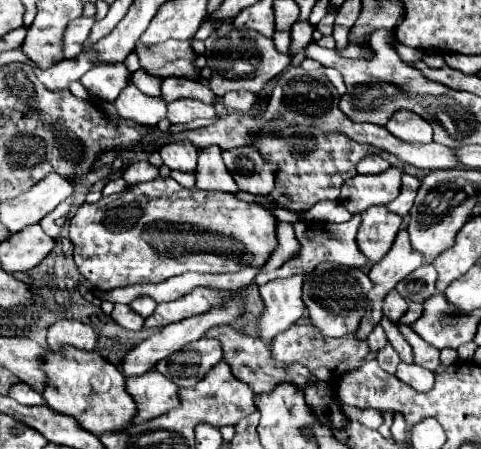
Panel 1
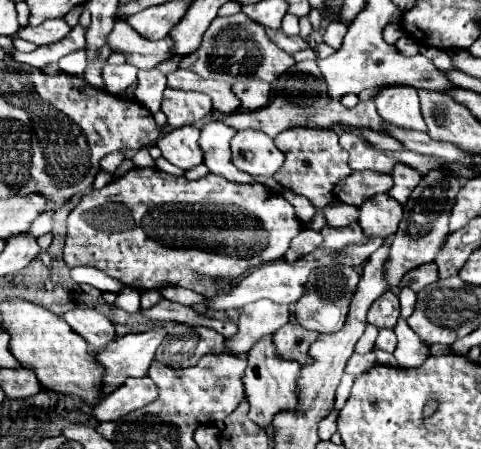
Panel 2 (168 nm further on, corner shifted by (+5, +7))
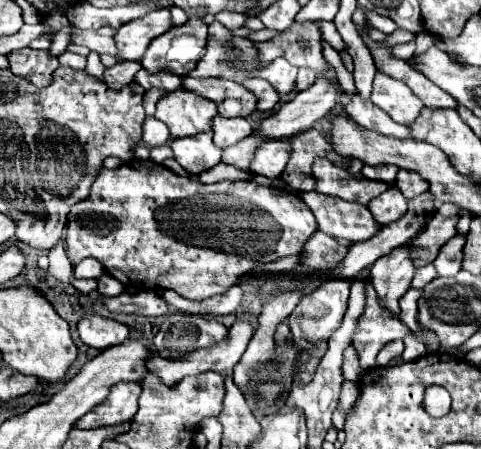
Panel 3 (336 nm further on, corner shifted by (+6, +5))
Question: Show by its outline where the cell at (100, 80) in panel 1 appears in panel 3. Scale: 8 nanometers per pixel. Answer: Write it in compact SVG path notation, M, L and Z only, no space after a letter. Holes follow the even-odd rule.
M120 60L114 66L107 68L104 72L104 82L114 90L120 90L134 82L136 72L142 68L138 61Z

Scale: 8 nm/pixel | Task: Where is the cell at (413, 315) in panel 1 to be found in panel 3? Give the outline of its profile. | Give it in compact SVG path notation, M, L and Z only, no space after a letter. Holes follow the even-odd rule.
M410 288L410 290L404 294L404 298L400 298L400 316L398 316L398 318L410 328L410 332L412 332L412 336L414 336L416 340L426 342L424 332L420 326L418 326L418 320L416 320L416 314L418 314L416 302L418 302L420 294L422 294L422 290Z

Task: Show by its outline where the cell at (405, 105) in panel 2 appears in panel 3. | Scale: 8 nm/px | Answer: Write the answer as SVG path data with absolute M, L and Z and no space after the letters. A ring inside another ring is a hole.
M376 74L370 100L394 122L404 126L410 126L424 106L424 102L404 82L394 80L386 74Z

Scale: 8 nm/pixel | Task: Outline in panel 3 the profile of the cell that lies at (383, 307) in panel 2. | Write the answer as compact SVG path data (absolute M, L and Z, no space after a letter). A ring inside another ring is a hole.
M366 282L366 308L360 316L358 330L352 338L352 344L358 350L360 356L360 368L370 370L376 366L376 354L378 350L392 340L404 338L404 334L410 334L410 330L390 312L384 310L376 290L370 282Z

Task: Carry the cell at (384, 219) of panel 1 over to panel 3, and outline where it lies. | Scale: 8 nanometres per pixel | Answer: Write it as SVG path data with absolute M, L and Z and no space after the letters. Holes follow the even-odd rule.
M390 186L384 194L376 196L368 204L368 208L372 210L372 216L376 218L376 222L380 222L380 228L384 228L384 226L400 220L408 212L408 202L400 194L400 190Z

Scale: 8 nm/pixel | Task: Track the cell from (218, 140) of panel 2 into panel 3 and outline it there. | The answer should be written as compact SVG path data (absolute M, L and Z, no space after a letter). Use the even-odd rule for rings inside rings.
M212 118L212 132L214 132L214 142L220 148L228 148L242 138L252 134L252 126L246 118Z

